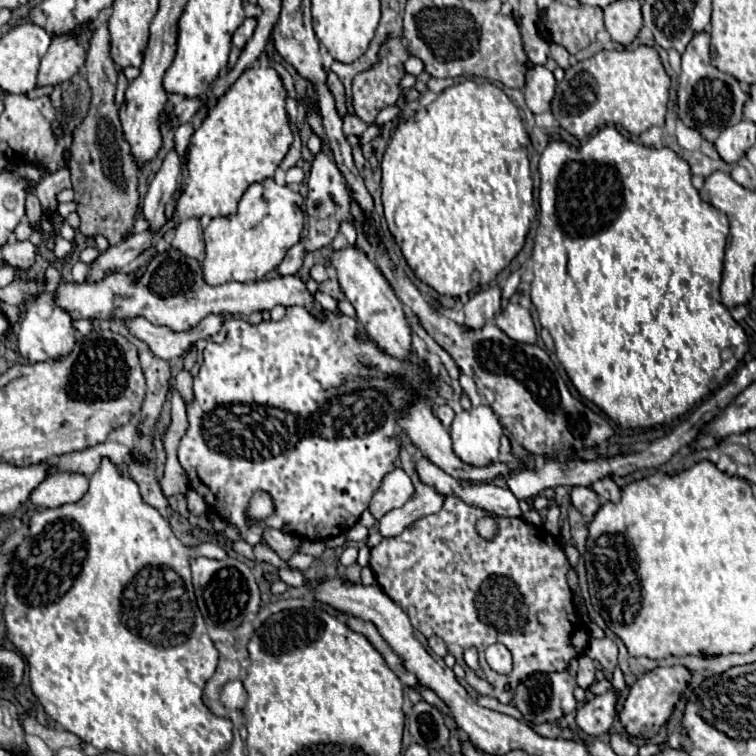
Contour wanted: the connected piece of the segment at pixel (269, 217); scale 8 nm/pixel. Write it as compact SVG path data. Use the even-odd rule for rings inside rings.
M274 179L252 183L238 203L238 213L212 219L204 231L204 281L208 281L208 285L222 285L228 281L252 283L274 271L286 251L300 241L304 229L302 201L298 191L290 185L278 185Z

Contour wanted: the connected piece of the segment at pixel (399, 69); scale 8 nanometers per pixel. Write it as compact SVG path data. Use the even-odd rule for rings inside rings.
M386 37L384 39L384 43L380 45L378 63L372 65L370 69L358 73L352 81L352 105L354 105L356 117L360 117L364 123L374 123L378 111L398 103L398 99L404 93L402 87L400 87L400 81L406 75L404 63L406 63L408 57L410 57L410 51L400 37Z

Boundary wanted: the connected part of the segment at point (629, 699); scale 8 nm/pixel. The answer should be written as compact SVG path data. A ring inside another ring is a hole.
M656 667L642 677L636 679L634 685L630 685L630 691L624 699L624 705L618 713L620 723L632 737L642 737L642 739L652 739L660 727L670 719L676 701L680 699L686 681L690 679L690 673L684 667Z

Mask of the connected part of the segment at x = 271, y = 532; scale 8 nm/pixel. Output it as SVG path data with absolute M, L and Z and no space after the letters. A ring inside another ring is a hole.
M268 529L268 533L264 533L264 539L278 553L278 557L284 559L284 561L288 561L300 549L300 539L298 537L286 535L286 533L278 531L278 529Z

